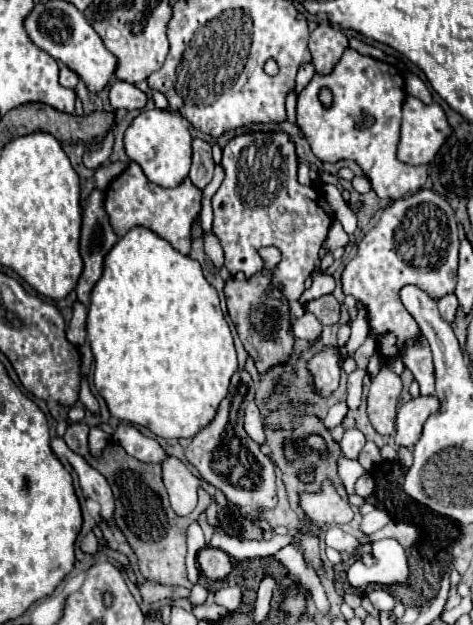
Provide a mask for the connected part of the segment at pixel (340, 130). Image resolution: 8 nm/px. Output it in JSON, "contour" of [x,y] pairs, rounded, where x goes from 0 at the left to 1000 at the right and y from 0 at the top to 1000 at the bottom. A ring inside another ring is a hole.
{"contour":[[[732,78],[723,94],[706,104],[702,117],[677,120],[664,117],[660,130],[643,139],[643,146],[630,152],[630,171],[626,171],[626,197],[647,216],[647,226],[660,235],[660,245],[685,258],[685,261],[710,261],[723,254],[753,258],[757,267],[770,274],[770,280],[782,286],[786,302],[799,309],[808,318],[850,318],[854,312],[867,312],[884,302],[896,299],[905,286],[905,267],[901,264],[858,264],[837,254],[837,229],[846,219],[846,178],[850,178],[850,162],[858,155],[854,146],[854,123],[850,117],[812,98],[761,88],[748,78]],[[681,136],[693,136],[706,146],[706,165],[698,174],[685,174],[672,162],[672,142]]]}

